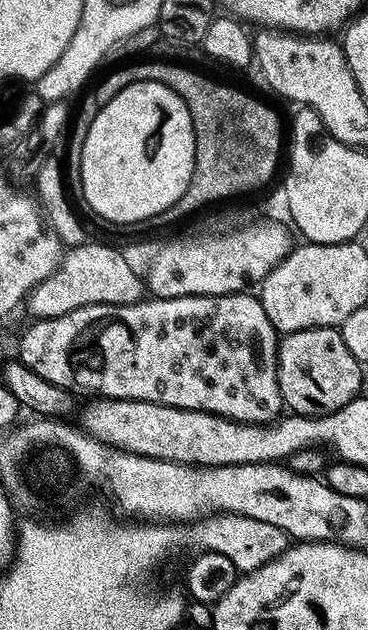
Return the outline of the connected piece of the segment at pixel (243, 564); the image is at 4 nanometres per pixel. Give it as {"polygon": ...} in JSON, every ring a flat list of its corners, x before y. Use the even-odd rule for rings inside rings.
{"polygon":[[219,512,190,524,177,524,177,552,188,546,206,548,221,556,229,556,229,560,233,560,236,571,239,572,256,570,258,566,265,565,268,560,286,550,288,545,288,535,273,528,273,524,265,524,261,520,253,520,241,514]]}

